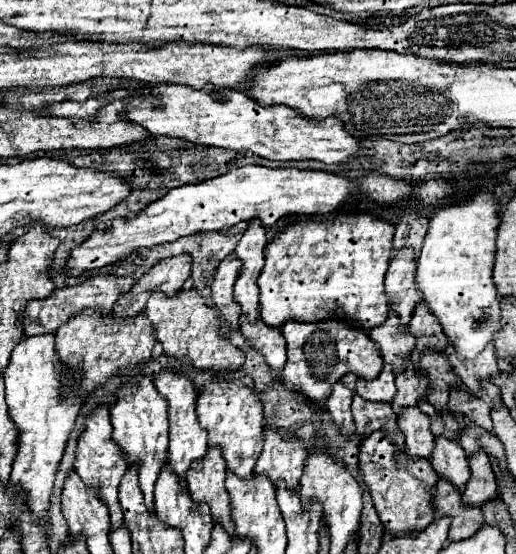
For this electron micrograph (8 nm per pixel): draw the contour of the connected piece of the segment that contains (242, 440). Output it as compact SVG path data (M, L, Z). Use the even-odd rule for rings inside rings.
M253 378L207 380L197 400L197 414L201 426L209 432L209 446L219 446L223 450L229 470L241 478L249 478L263 450L263 402L255 390Z

